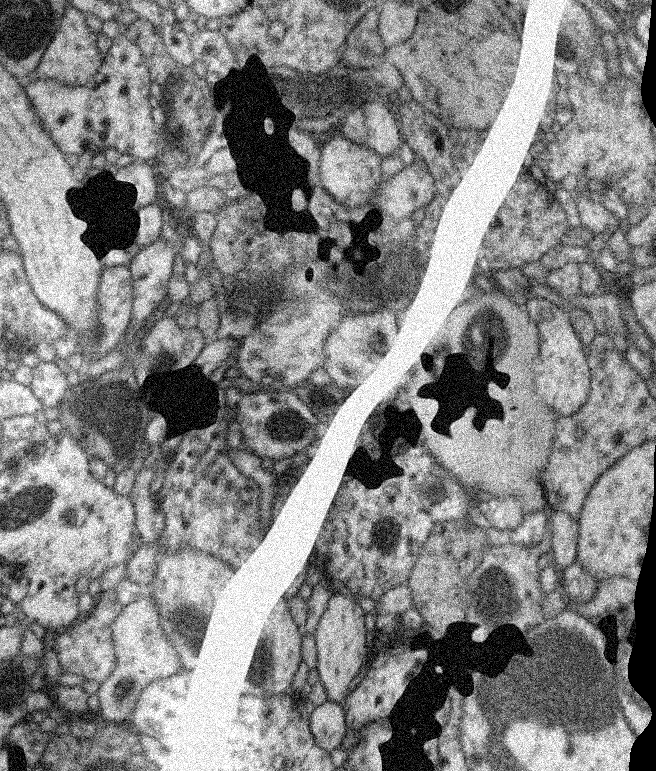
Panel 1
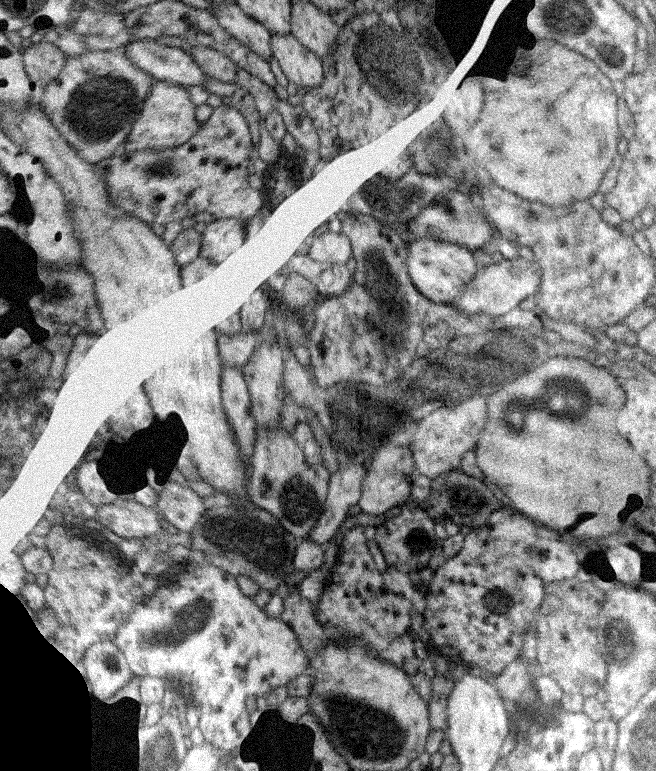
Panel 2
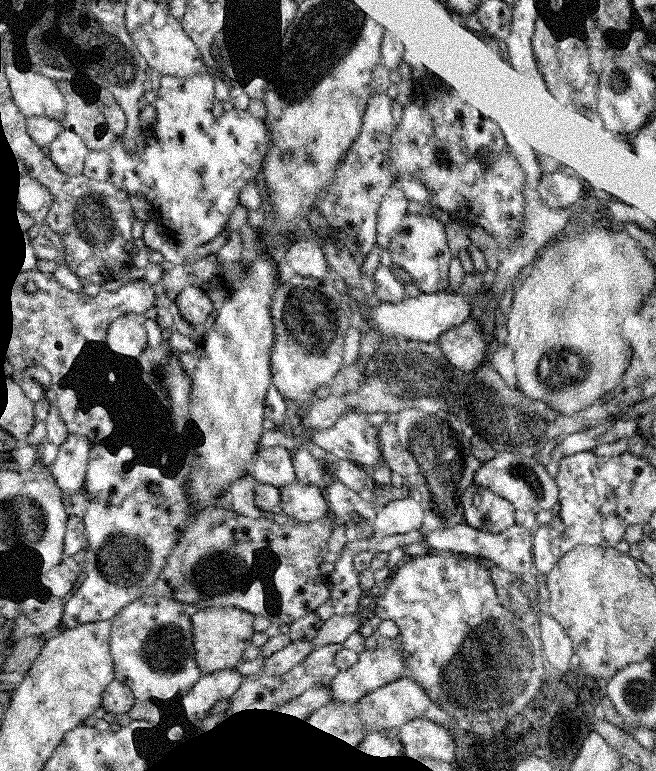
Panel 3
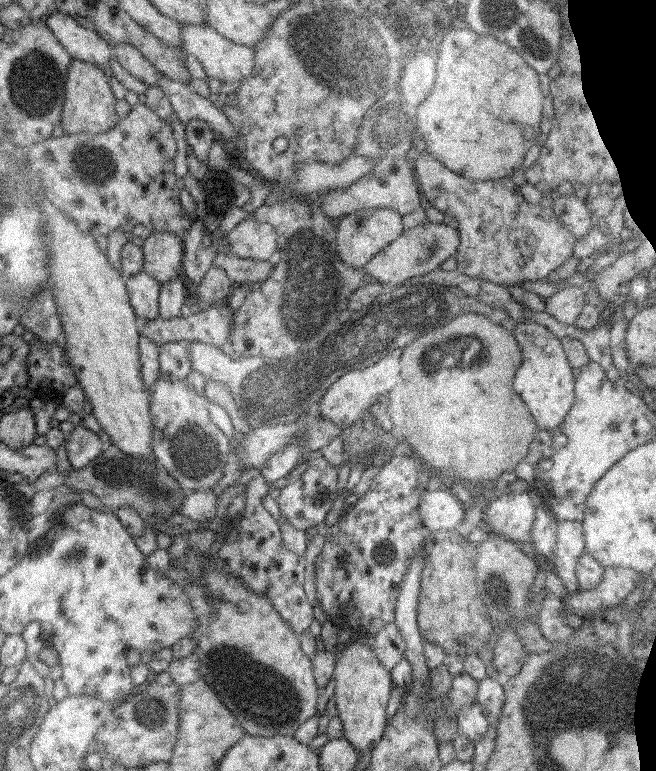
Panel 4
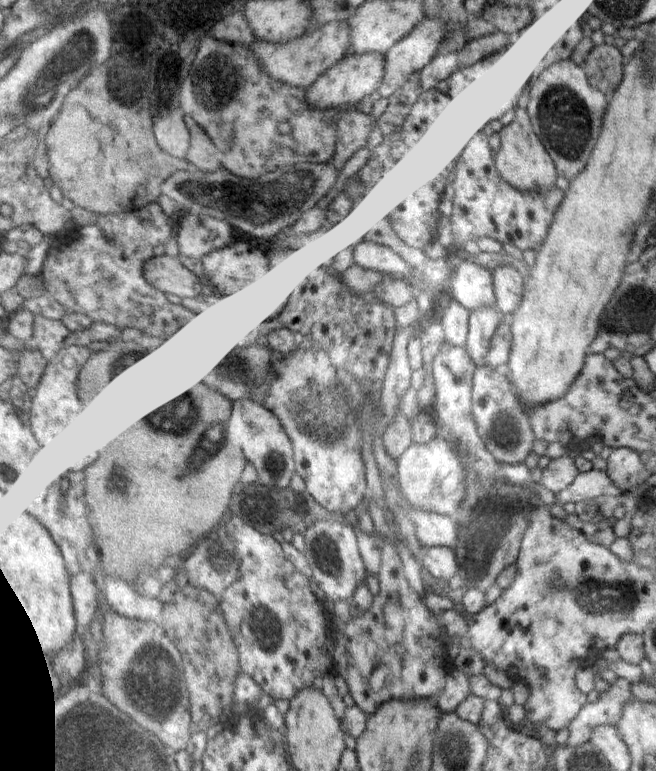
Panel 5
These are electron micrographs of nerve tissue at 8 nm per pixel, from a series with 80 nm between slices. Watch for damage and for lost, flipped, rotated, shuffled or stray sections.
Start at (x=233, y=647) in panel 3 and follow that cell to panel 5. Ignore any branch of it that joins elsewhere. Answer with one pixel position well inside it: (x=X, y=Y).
(x=521, y=162)

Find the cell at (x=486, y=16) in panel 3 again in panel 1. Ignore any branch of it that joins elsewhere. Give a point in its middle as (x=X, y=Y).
(x=395, y=601)

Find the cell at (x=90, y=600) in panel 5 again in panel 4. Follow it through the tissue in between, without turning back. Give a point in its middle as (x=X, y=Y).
(x=571, y=544)

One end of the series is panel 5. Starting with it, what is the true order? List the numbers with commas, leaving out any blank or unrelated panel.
5, 1, 2, 4, 3

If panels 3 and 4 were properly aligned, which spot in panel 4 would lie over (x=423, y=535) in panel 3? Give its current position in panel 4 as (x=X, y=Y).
(x=280, y=213)

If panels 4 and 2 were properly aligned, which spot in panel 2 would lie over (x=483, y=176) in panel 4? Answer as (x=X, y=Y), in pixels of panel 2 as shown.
(x=563, y=198)

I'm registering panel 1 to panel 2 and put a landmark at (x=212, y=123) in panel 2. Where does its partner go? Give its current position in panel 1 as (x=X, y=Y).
(x=114, y=54)

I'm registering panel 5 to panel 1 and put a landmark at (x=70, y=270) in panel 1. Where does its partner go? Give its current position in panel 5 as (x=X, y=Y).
(x=531, y=369)

